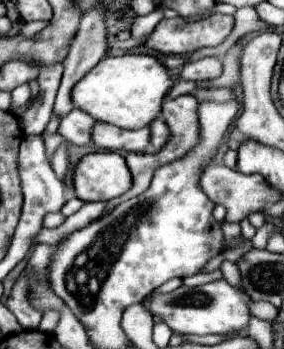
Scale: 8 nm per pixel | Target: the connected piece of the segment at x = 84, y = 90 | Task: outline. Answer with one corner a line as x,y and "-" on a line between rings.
105,56
75,84
71,90
71,100
75,108
87,112
99,122
107,122
125,130
137,130
145,128
161,112
163,98
175,80
177,78
153,56

